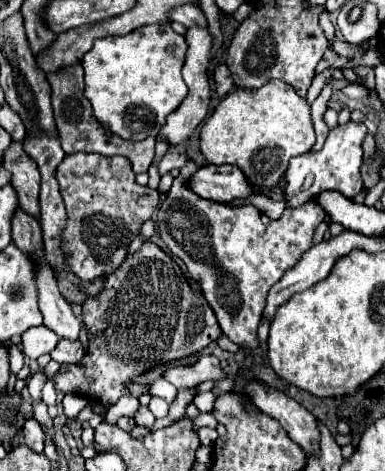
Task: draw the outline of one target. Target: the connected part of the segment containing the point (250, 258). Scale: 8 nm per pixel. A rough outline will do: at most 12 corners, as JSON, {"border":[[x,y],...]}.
{"border":[[191,161],[157,227],[221,331],[259,345],[269,287],[313,247],[311,201],[265,225],[195,195]]}

